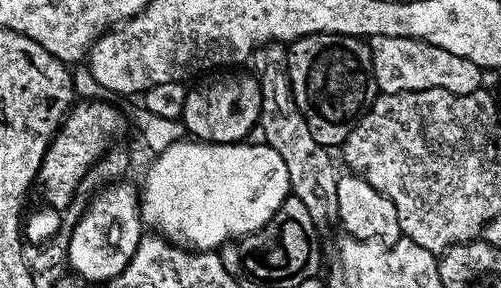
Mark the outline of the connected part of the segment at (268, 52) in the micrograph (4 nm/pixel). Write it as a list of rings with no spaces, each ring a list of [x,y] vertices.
[[[272,41],[256,46],[249,60],[250,70],[260,85],[261,109],[258,130],[263,130],[262,142],[268,143],[277,153],[281,153],[281,161],[285,161],[285,169],[289,169],[289,185],[291,195],[301,200],[305,209],[309,209],[309,217],[313,217],[316,228],[326,233],[339,221],[337,209],[337,181],[340,172],[335,171],[335,163],[331,160],[332,152],[313,138],[309,133],[309,125],[305,125],[305,117],[301,109],[297,109],[297,101],[291,92],[289,69],[287,68],[288,48],[282,42]]]

